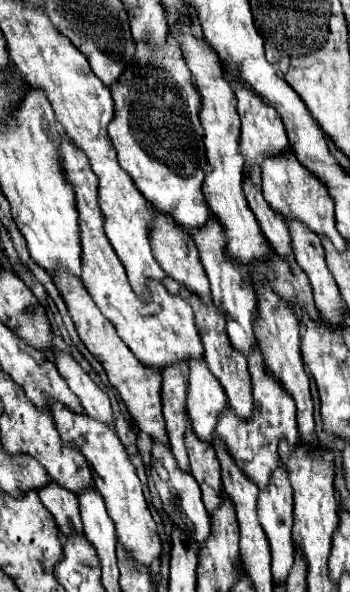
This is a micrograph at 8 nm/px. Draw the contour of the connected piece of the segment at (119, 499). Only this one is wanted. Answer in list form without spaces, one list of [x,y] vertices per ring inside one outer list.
[[[50,402],[50,412],[58,426],[62,442],[70,444],[72,448],[78,448],[78,452],[82,452],[82,456],[86,456],[92,472],[98,476],[98,478],[94,478],[94,486],[106,502],[106,512],[116,526],[118,542],[126,548],[126,552],[138,564],[152,566],[152,562],[158,560],[162,554],[162,542],[156,532],[156,522],[144,500],[142,484],[140,484],[136,470],[126,454],[126,448],[122,446],[120,438],[116,436],[116,430],[112,430],[110,426],[106,426],[98,420],[92,420],[90,416],[74,414],[56,402]]]

